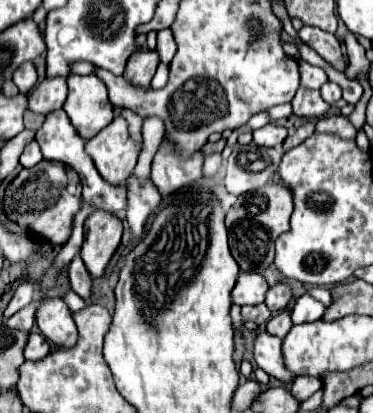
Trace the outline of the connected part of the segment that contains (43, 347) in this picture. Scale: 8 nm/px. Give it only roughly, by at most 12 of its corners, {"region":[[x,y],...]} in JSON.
{"region":[[39,333],[27,335],[25,359],[39,361],[51,351],[47,339]]}

